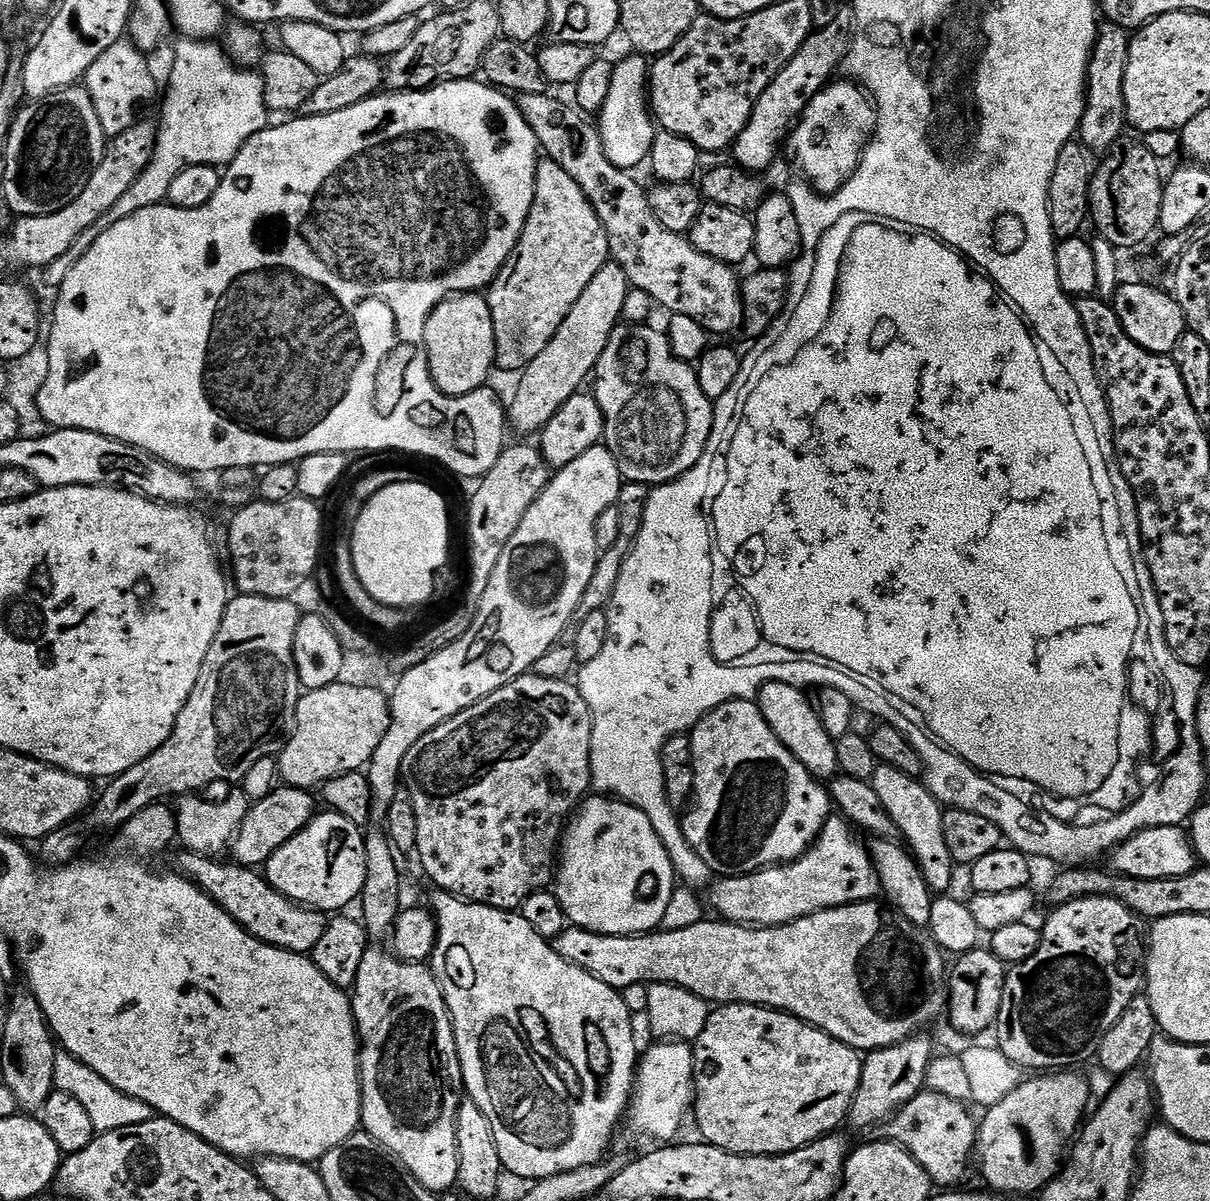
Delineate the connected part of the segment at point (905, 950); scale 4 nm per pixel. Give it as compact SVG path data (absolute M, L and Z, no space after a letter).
M865 902L863 904L847 904L841 908L827 908L818 914L810 914L806 918L798 918L789 924L779 924L773 928L761 928L746 924L733 924L720 918L703 918L696 925L687 926L686 929L678 929L673 932L653 930L639 936L607 936L591 932L585 928L575 926L565 927L564 931L556 937L554 947L566 962L586 970L598 982L606 982L606 986L623 990L635 984L649 986L652 984L672 984L674 987L685 988L698 998L705 1000L712 1006L725 1004L757 1004L759 1008L774 1008L777 1012L787 1012L789 1016L796 1016L799 1020L812 1027L830 1034L834 1039L841 1040L851 1048L867 1054L875 1052L878 1048L889 1048L903 1040L909 1040L917 1035L927 1024L932 1024L936 1019L945 1015L948 1007L948 978L950 975L949 965L944 965L946 953L936 944L931 932L920 928L914 922L910 922L905 916L885 906L880 902Z

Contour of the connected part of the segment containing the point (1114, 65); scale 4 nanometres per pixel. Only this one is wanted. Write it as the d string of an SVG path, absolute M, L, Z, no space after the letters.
M1103 23L1097 31L1095 46L1089 56L1088 75L1086 77L1086 93L1083 118L1080 120L1078 136L1081 143L1089 151L1102 154L1108 150L1114 141L1121 139L1123 128L1126 128L1124 80L1126 58L1129 56L1129 33L1116 24Z

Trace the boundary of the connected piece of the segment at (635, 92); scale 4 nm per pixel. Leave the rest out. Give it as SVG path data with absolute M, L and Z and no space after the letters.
M631 54L625 60L615 61L612 78L608 82L606 103L598 113L598 131L601 146L605 154L614 162L614 166L636 170L648 158L648 151L656 137L653 117L646 103L646 89L650 84L650 64L645 57Z

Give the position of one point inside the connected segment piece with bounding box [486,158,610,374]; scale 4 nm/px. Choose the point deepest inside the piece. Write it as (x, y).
(562, 246)

